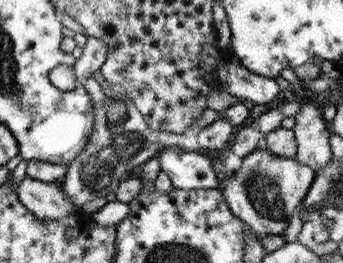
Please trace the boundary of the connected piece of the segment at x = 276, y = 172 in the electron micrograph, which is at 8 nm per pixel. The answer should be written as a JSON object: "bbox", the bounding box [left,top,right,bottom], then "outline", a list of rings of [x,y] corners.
{"bbox":[218,149,315,236],"outline":[[[253,149],[241,159],[241,166],[227,178],[218,181],[218,192],[225,199],[227,209],[251,228],[255,236],[283,235],[295,207],[307,194],[315,172],[294,158],[270,153],[267,149]]]}

